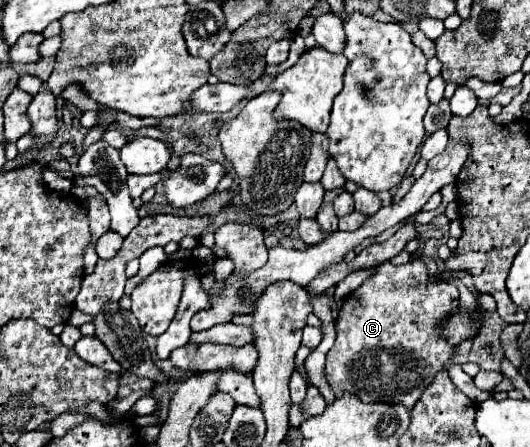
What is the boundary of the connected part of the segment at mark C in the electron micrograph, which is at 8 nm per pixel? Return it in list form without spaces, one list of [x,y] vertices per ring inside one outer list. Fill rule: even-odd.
[[[413,258],[407,264],[395,266],[391,262],[383,262],[375,268],[371,278],[367,278],[359,288],[355,288],[343,302],[339,316],[335,320],[337,340],[327,354],[325,362],[325,378],[335,392],[341,396],[343,392],[355,394],[361,402],[387,402],[387,404],[403,404],[407,410],[415,406],[423,390],[433,382],[435,374],[455,356],[457,346],[449,344],[443,336],[443,324],[459,310],[459,290],[445,282],[431,278],[427,272],[427,264],[421,258]],[[425,328],[431,338],[423,344],[423,340],[411,340],[409,330]]]

